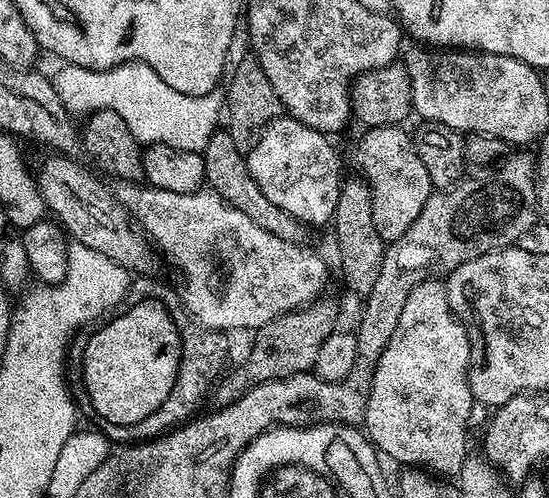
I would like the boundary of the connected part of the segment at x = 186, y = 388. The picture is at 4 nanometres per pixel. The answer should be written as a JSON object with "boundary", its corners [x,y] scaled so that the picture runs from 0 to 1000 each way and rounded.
{"boundary":[[[357,647],[342,649],[332,649],[326,659],[330,669],[330,725],[322,737],[319,775],[311,775],[311,791],[304,791],[304,799],[297,799],[297,815],[290,815],[290,823],[268,831],[262,845],[266,853],[310,849],[308,853],[328,855],[339,849],[346,837],[372,821],[366,817],[372,815],[373,801],[379,795],[383,801],[392,773],[412,745],[410,721],[417,715],[419,677],[408,667],[397,667],[392,659],[372,659]]]}

